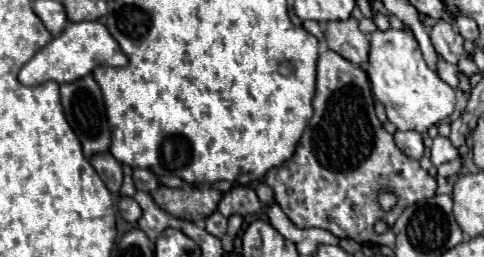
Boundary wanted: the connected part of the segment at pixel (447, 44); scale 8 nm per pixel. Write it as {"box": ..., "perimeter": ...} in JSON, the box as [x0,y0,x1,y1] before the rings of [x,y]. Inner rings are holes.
{"box":[430,21,464,65],"perimeter":[[[442,21],[438,25],[432,27],[432,33],[430,33],[430,39],[432,39],[432,45],[436,47],[438,55],[442,55],[448,63],[456,65],[458,59],[464,55],[464,49],[462,49],[462,35],[458,35],[452,25],[448,21]]]}

